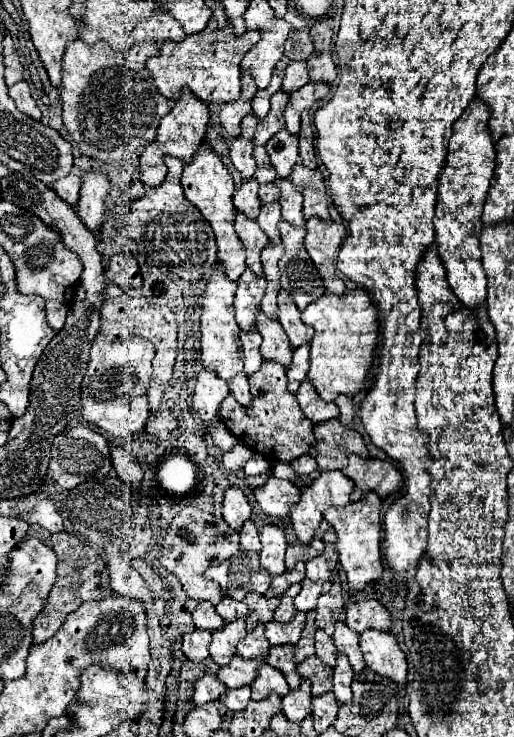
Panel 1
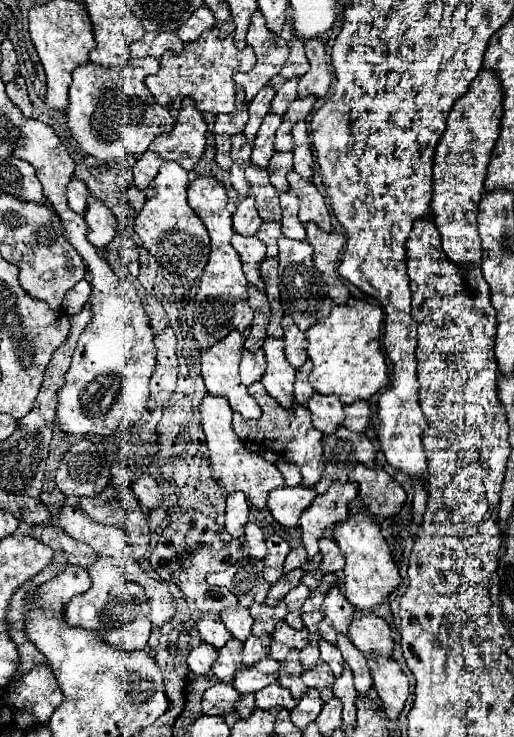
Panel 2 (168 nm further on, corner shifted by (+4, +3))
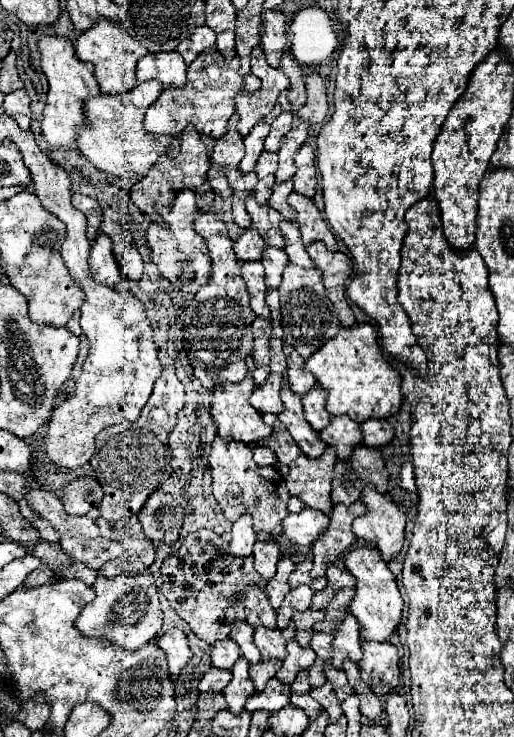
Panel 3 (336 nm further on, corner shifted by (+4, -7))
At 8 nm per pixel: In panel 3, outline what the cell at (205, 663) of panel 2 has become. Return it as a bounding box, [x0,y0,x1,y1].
[198,668,230,692]

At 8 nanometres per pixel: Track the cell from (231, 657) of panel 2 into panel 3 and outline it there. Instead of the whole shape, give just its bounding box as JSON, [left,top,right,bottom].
[222,658,254,712]

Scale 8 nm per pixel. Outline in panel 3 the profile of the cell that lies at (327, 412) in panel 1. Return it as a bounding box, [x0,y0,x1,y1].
[318,416,362,460]

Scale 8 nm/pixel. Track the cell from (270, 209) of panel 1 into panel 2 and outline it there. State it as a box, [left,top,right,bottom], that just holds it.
[256,222,282,258]

